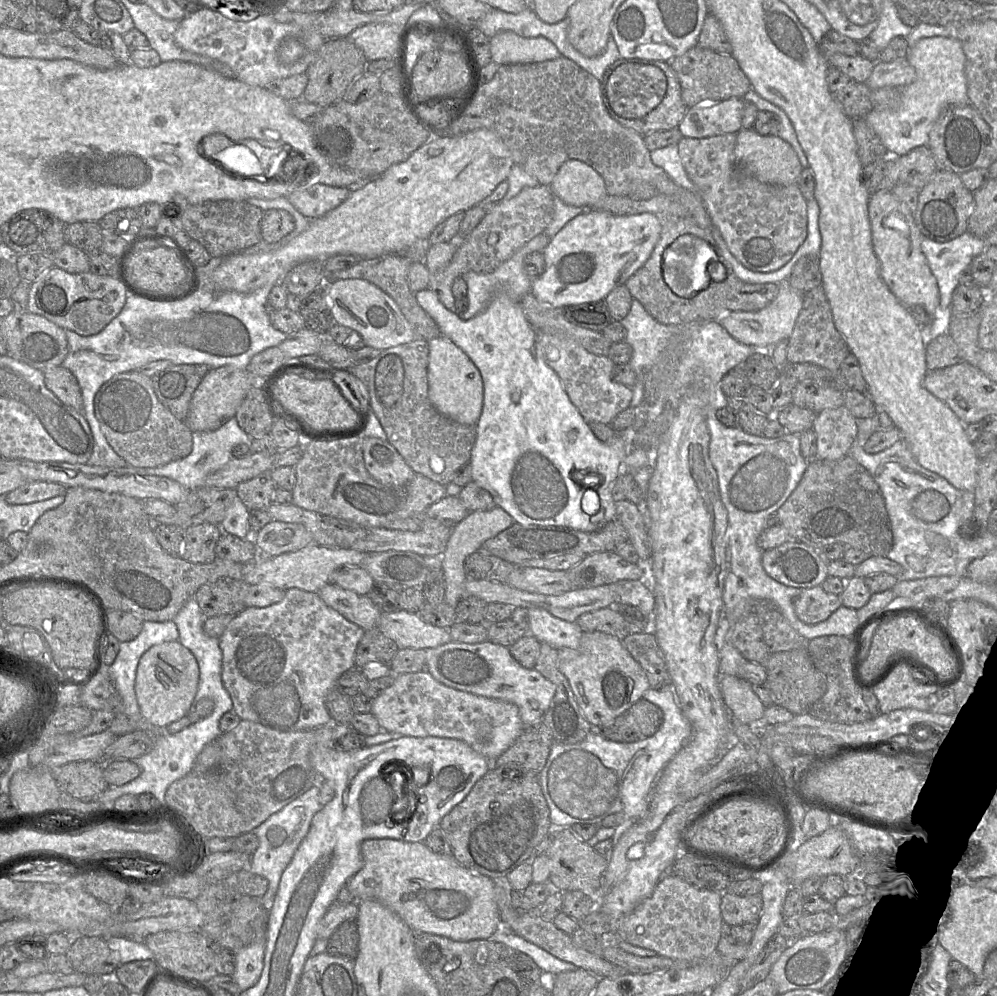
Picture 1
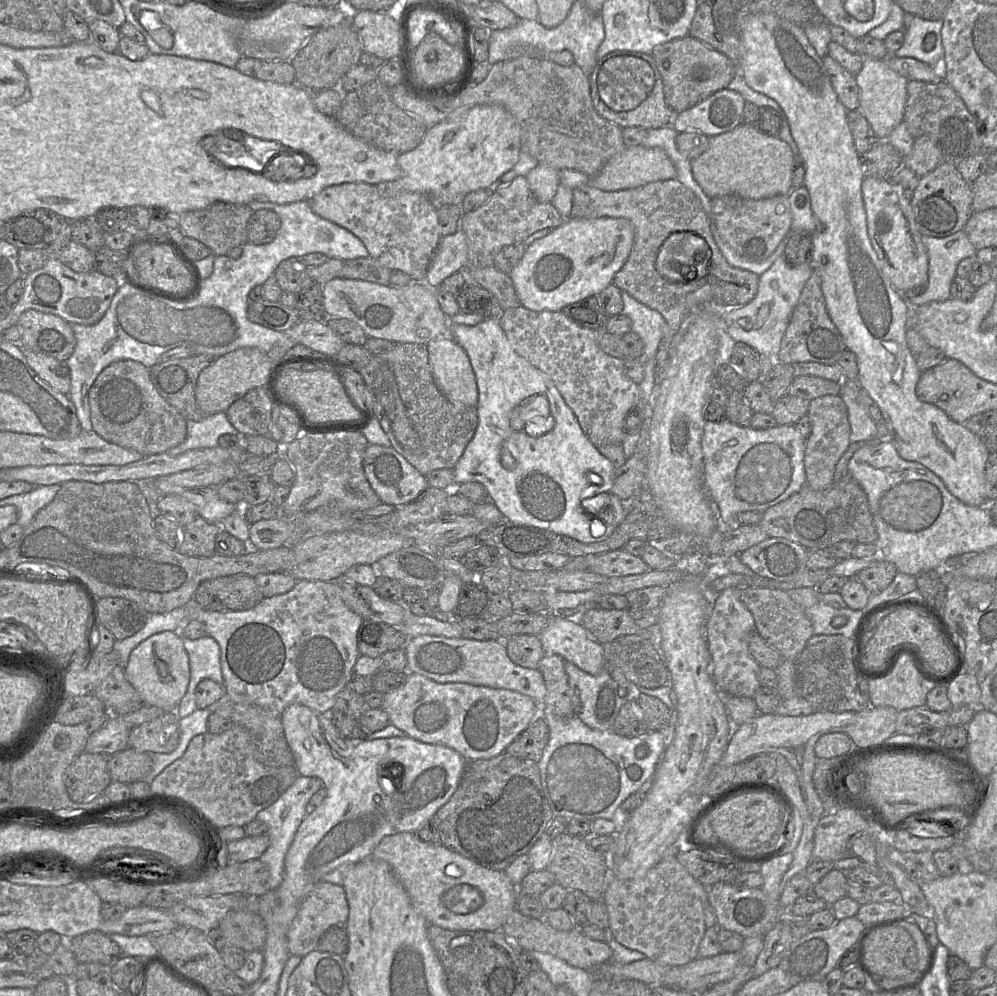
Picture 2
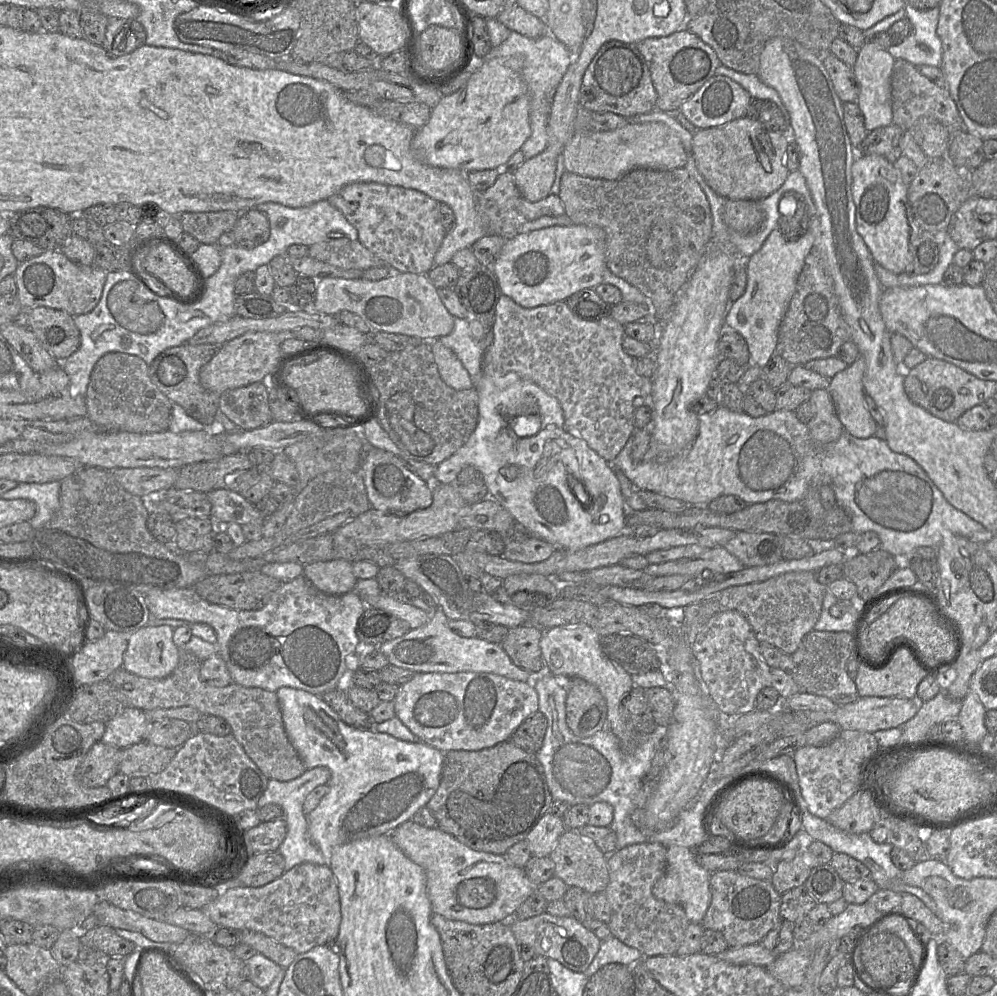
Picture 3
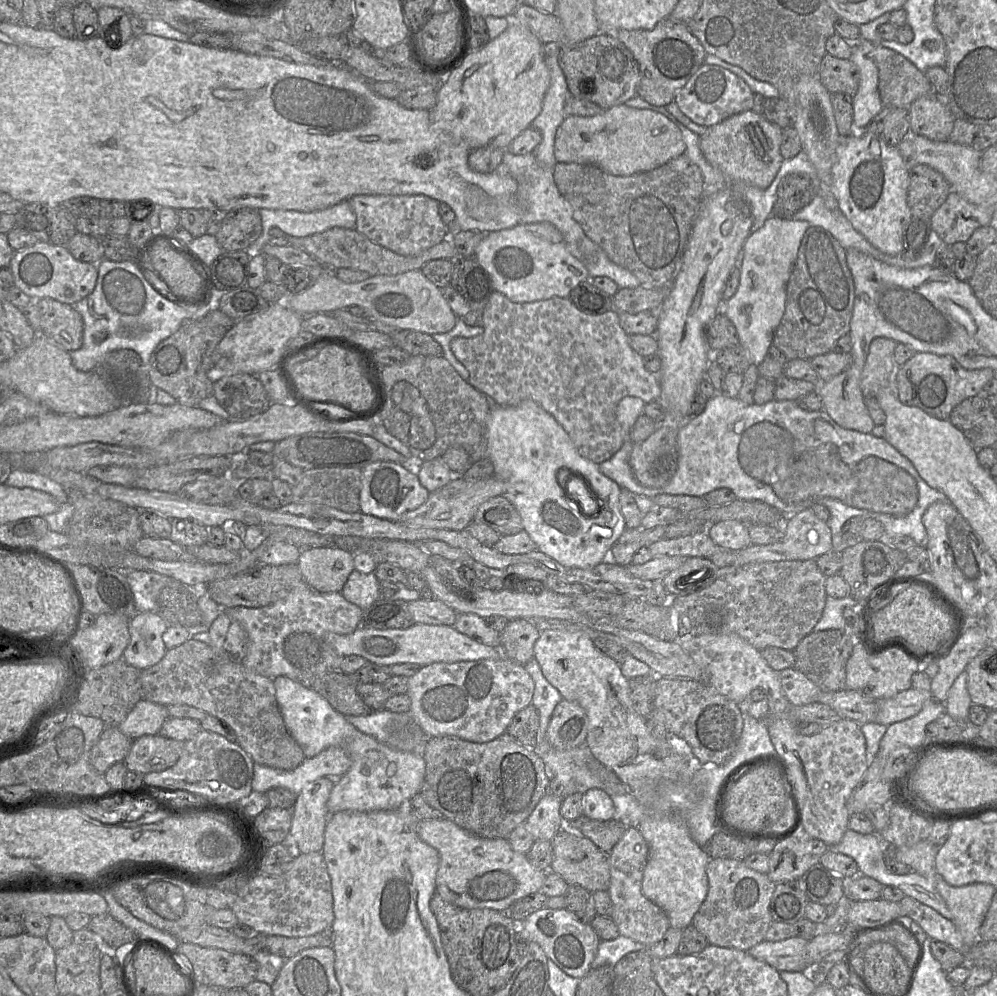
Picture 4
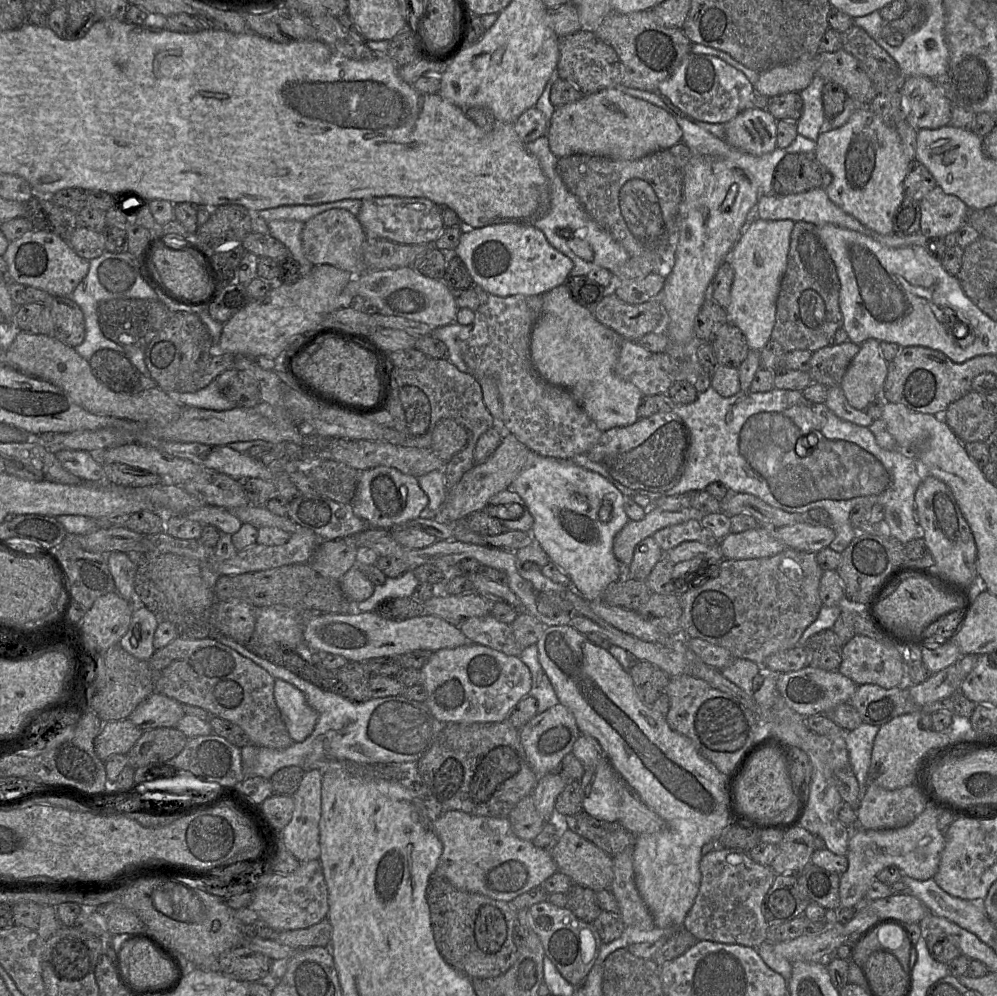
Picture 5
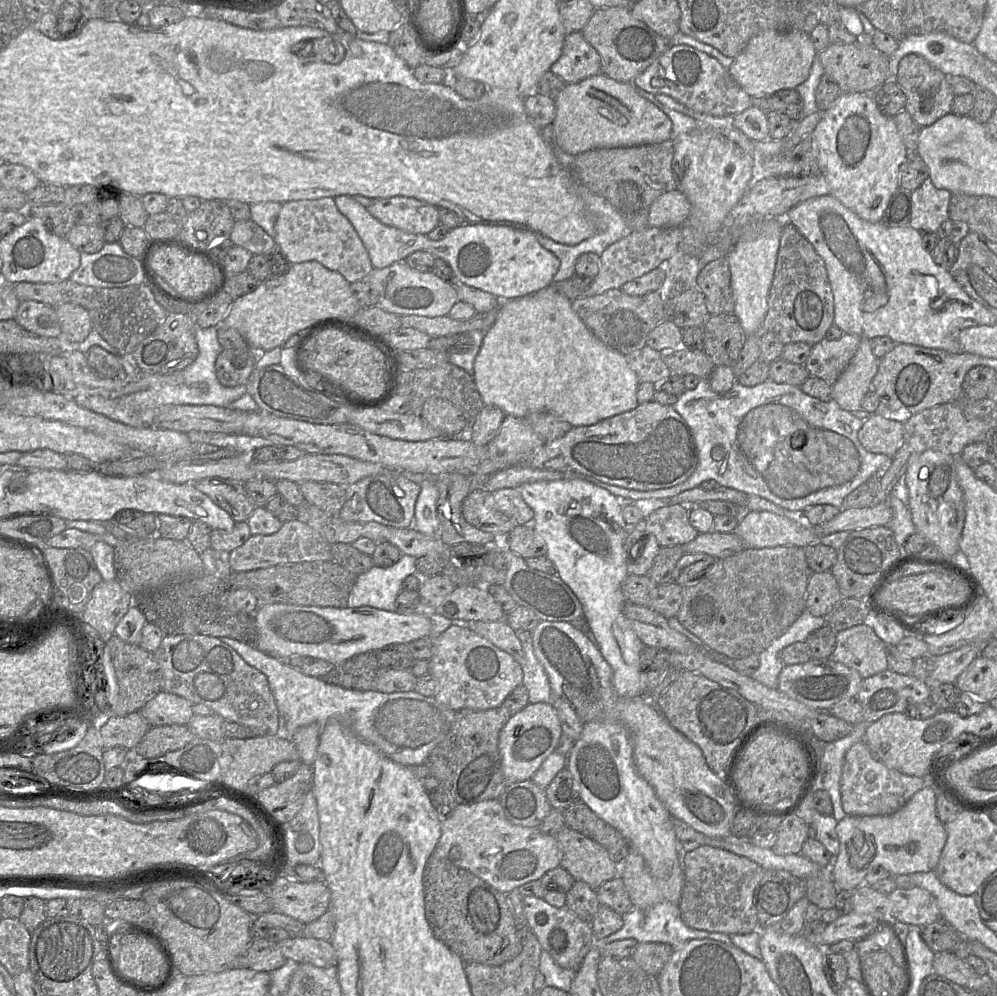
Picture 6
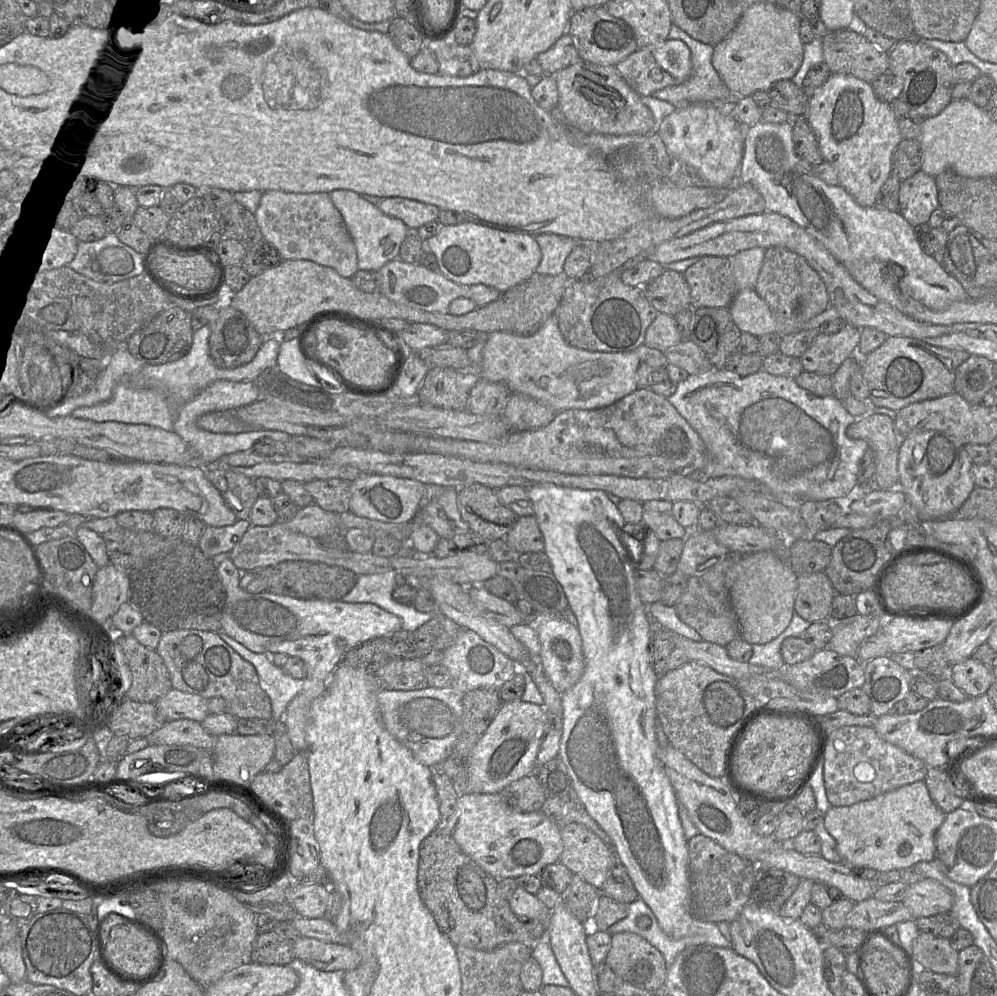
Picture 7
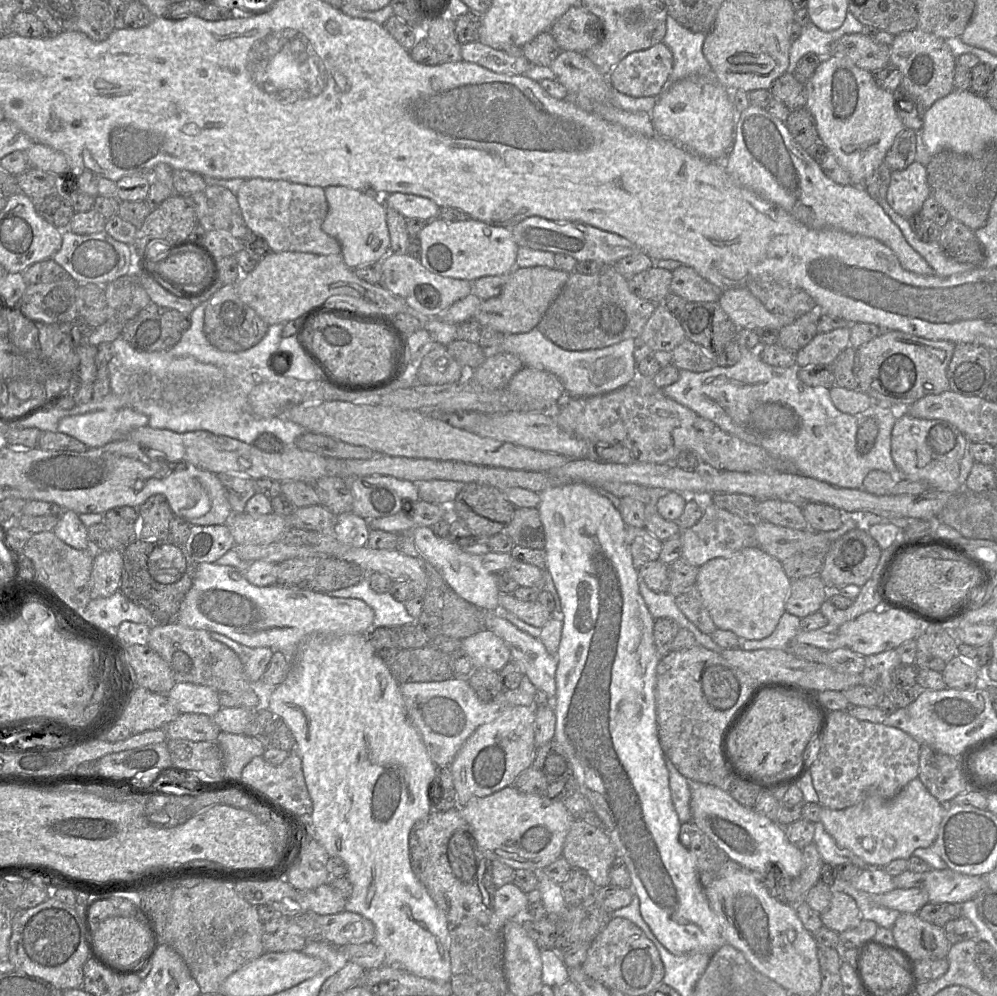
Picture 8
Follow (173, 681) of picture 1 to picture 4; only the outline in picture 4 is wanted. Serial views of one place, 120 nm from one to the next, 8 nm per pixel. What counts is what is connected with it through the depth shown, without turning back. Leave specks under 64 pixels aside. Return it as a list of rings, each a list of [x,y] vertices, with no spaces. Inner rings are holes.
[[[138,612],[130,619],[130,639],[122,659],[139,670],[157,664],[167,651],[162,636],[168,626],[156,612]]]

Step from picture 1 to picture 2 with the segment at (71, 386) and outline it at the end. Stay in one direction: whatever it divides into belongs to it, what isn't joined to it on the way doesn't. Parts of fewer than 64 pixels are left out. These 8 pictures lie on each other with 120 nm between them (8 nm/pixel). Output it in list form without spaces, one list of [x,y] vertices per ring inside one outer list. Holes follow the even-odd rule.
[[[22,350],[31,369],[54,390],[68,396],[71,376],[66,362],[31,350]]]

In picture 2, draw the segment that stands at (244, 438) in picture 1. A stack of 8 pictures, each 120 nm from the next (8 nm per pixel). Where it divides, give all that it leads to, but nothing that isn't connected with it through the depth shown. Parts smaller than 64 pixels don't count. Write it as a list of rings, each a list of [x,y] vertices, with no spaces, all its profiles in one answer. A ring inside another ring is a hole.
[[[225,412],[205,416],[201,421],[187,420],[186,423],[187,435],[185,440],[166,453],[179,455],[193,449],[213,448],[218,446],[219,438],[222,435],[239,434]]]

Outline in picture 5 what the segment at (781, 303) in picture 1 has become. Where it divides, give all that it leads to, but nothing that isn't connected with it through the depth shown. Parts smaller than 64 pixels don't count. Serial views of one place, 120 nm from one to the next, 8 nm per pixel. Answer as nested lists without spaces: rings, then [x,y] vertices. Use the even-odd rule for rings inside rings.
[[[758,219],[747,224],[727,262],[734,270],[728,320],[741,330],[750,350],[761,351],[771,339],[782,278],[787,268],[790,236],[794,221]]]

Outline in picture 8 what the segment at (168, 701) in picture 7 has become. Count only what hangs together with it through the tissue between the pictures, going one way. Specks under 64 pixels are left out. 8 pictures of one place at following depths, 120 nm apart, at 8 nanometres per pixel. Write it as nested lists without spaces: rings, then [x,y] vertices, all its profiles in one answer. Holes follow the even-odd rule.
[[[176,683],[167,696],[180,713],[198,713],[213,717],[221,709],[218,691],[204,685]]]

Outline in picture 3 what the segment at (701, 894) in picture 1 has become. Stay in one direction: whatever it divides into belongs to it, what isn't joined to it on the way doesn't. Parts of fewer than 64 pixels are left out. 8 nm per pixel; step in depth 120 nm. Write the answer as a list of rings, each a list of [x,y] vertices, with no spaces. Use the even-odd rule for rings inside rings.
[[[658,842],[628,845],[607,856],[609,882],[605,893],[611,918],[609,929],[614,938],[639,950],[644,957],[675,955],[690,924],[680,905],[657,899],[652,888],[667,865],[667,847]]]

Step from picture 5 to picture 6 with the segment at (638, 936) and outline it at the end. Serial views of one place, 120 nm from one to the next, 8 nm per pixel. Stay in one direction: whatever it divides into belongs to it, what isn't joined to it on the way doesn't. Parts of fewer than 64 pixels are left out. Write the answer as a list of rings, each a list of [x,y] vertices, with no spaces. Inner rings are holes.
[[[669,902],[659,903],[647,909],[632,908],[623,917],[623,926],[620,930],[599,940],[596,945],[606,945],[610,942],[623,939],[635,939],[641,942],[659,942],[671,945],[673,948],[681,947],[694,939],[713,939],[731,945],[729,935],[720,932],[697,930],[687,926],[682,918],[679,905]]]

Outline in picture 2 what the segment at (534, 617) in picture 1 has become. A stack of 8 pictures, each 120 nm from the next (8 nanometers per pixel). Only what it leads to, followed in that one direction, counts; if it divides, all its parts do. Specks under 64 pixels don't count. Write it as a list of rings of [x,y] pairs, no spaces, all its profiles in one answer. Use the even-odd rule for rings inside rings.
[[[550,615],[546,628],[538,636],[546,654],[559,655],[588,674],[599,674],[606,664],[604,645],[592,638],[577,619]]]

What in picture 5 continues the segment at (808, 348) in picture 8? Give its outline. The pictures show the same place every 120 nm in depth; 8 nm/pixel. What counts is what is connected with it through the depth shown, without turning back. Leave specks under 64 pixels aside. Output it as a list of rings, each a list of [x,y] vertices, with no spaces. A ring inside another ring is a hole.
[[[847,340],[840,345],[829,345],[813,352],[809,371],[813,381],[827,388],[839,385],[859,351],[860,345]]]

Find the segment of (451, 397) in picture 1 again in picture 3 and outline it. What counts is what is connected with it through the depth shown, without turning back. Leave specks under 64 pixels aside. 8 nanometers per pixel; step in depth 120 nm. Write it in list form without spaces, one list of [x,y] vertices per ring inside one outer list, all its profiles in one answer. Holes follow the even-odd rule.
[[[425,341],[434,355],[441,379],[455,390],[473,387],[470,375],[457,355],[440,341]]]

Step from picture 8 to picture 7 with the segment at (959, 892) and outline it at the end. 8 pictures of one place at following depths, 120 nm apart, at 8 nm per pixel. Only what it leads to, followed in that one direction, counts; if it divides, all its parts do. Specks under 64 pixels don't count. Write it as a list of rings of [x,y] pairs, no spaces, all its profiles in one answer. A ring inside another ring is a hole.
[[[924,878],[909,886],[901,902],[909,910],[912,920],[915,921],[919,918],[950,912],[954,903],[954,898],[952,893],[941,883],[931,878]]]

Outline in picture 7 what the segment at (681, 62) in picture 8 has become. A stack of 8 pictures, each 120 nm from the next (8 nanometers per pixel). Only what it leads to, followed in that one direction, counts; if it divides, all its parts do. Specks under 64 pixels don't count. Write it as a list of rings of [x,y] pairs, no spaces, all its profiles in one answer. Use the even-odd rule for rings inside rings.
[[[672,24],[671,26],[668,39],[680,40],[689,48],[691,53],[692,72],[690,77],[686,81],[680,84],[667,86],[664,89],[655,92],[654,94],[652,94],[652,96],[660,100],[669,102],[676,108],[683,108],[696,103],[710,103],[721,113],[726,115],[733,115],[735,102],[720,100],[726,97],[729,92],[712,66],[711,59],[714,48],[711,45],[704,44],[691,38],[686,32],[677,27],[675,24]]]

